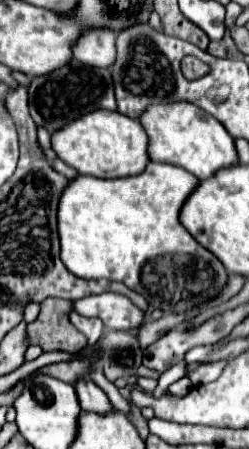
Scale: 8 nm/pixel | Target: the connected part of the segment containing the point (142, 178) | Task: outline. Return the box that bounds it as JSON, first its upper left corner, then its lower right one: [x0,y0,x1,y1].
[57,162,227,312]

